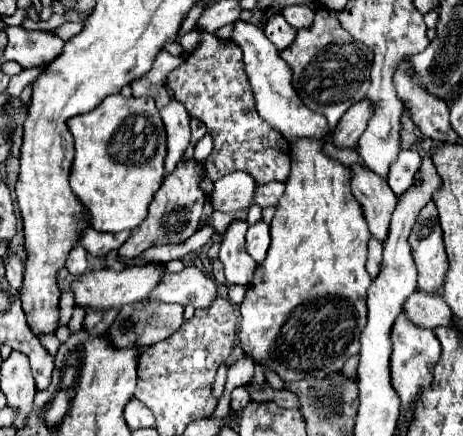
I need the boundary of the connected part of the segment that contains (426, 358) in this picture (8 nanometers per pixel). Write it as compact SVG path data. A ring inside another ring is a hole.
M397 316L393 324L393 356L391 356L391 380L393 388L401 398L401 408L405 408L409 402L413 402L419 396L419 390L423 386L429 386L429 380L433 376L433 364L437 364L441 354L441 346L437 336L431 330L417 328L413 322L405 320L405 316Z

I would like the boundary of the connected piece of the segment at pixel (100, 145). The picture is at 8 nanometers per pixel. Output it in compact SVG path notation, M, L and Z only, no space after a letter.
M113 94L95 110L73 116L67 124L75 138L71 188L87 208L91 228L99 232L137 228L165 176L167 132L155 100Z

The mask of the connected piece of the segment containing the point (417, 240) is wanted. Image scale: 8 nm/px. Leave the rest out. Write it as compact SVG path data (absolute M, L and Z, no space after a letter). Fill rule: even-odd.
M427 202L409 234L411 254L419 274L417 284L419 290L427 294L435 294L443 286L447 274L447 256L441 236L443 232L437 220L437 208L433 202Z

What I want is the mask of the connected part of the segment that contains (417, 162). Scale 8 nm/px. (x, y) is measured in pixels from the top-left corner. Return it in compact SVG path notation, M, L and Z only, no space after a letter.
M401 150L397 160L391 164L387 182L393 192L397 192L397 196L401 196L413 184L413 176L421 168L421 160L423 158L417 150Z

